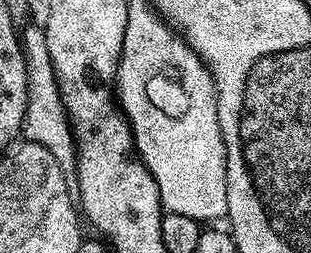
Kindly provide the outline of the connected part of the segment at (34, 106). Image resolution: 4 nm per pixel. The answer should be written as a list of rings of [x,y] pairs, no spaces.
[[[41,27],[30,28],[21,33],[22,54],[26,58],[26,113],[22,123],[21,135],[36,142],[60,162],[60,170],[66,175],[67,183],[78,180],[78,157],[74,147],[74,134],[70,130],[70,119],[66,116],[66,107],[62,105],[62,96],[58,92],[58,83],[54,77],[54,67],[50,65],[50,55],[46,45],[46,34]]]

